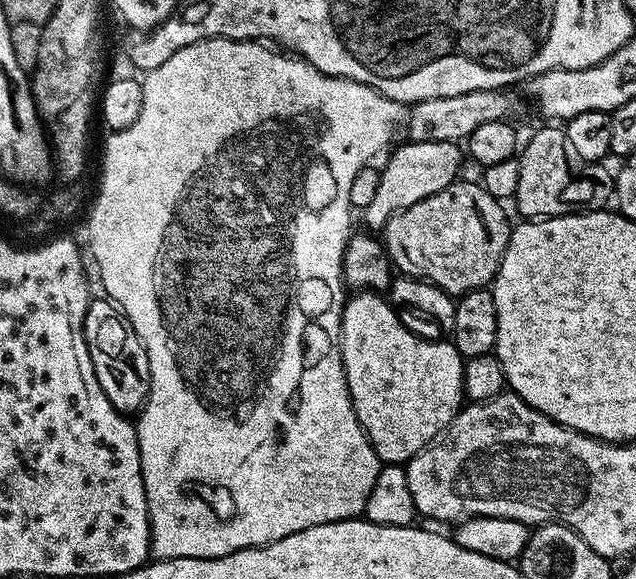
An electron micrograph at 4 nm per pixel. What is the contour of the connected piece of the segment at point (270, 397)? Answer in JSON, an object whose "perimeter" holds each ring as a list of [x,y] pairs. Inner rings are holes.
{"perimeter":[[[201,40],[192,46],[184,46],[164,62],[164,66],[153,68],[145,73],[141,81],[142,109],[138,120],[132,122],[130,128],[123,132],[107,135],[106,149],[102,152],[102,181],[98,184],[98,197],[90,208],[90,252],[98,263],[98,276],[102,279],[102,288],[107,297],[120,309],[123,316],[134,329],[148,354],[150,363],[150,392],[146,403],[140,409],[136,420],[138,430],[138,449],[142,455],[142,477],[146,487],[146,501],[150,511],[150,555],[154,560],[171,560],[172,558],[204,558],[215,560],[221,556],[232,554],[245,548],[261,548],[263,544],[274,544],[280,538],[288,538],[288,534],[296,534],[300,530],[308,530],[308,526],[320,526],[327,520],[353,520],[361,517],[366,510],[368,494],[372,494],[372,486],[376,486],[380,461],[374,453],[366,432],[358,425],[354,413],[354,404],[350,400],[350,391],[346,389],[346,371],[342,368],[342,350],[340,337],[342,335],[342,309],[344,307],[344,281],[342,278],[342,255],[346,242],[352,235],[350,229],[350,214],[352,207],[349,200],[349,190],[353,179],[362,168],[371,163],[377,152],[385,153],[391,147],[390,139],[394,136],[394,127],[403,123],[404,108],[397,104],[393,96],[385,96],[368,86],[358,82],[326,76],[316,66],[293,54],[275,50],[262,42],[253,40]]]}

